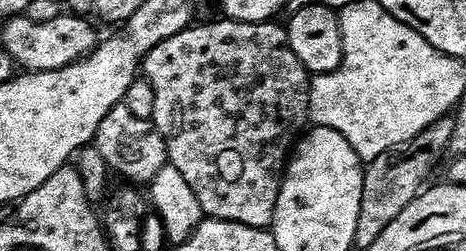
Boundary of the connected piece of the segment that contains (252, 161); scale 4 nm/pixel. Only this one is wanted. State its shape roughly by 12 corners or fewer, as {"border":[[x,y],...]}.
{"border":[[276,22],[145,54],[205,217],[268,228],[310,73]]}

